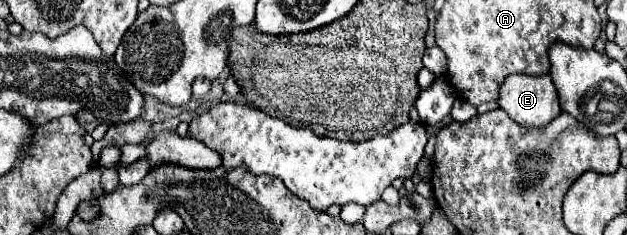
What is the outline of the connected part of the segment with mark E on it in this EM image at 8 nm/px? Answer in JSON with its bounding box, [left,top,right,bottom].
[498,75,558,127]

